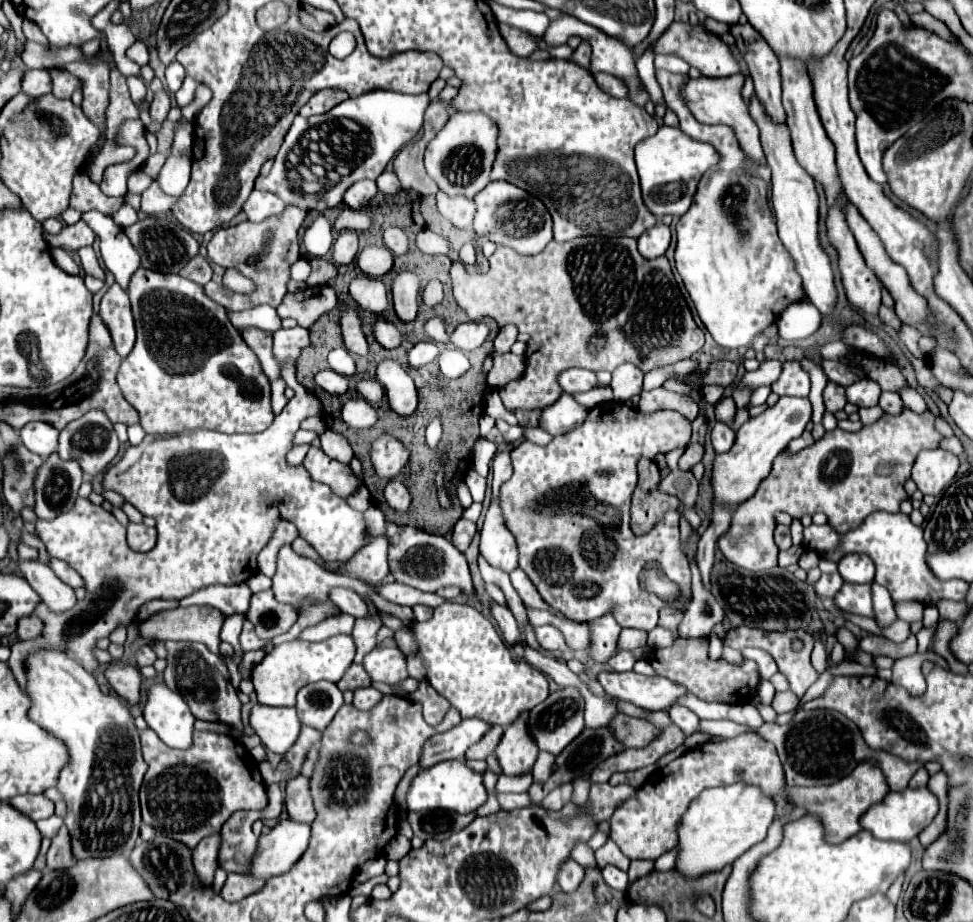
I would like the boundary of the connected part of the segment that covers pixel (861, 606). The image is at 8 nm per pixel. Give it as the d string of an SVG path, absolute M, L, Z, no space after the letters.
M845 583L845 585L837 591L837 595L835 595L835 603L837 603L843 611L847 611L847 613L873 617L871 585Z

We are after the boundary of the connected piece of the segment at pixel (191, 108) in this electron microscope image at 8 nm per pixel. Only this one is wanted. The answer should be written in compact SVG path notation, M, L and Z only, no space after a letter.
M199 85L199 87L197 87L197 91L195 91L193 101L185 107L185 117L193 119L193 117L195 117L195 113L199 113L199 111L209 103L209 99L211 99L211 91L209 91L207 87Z

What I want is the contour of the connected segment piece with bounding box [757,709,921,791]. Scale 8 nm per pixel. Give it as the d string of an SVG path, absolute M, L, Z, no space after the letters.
M799 709L791 723L787 725L765 723L757 733L775 745L785 769L787 785L831 785L839 781L841 777L849 775L851 765L861 763L861 761L873 761L883 771L885 779L889 781L891 791L903 791L909 785L913 771L921 767L921 765L905 763L903 759L895 759L893 755L887 755L885 751L873 751L871 747L867 747L857 725L849 721L845 715L841 715L839 711Z

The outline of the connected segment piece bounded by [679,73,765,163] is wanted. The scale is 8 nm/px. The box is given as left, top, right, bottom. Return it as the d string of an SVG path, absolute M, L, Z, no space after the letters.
M729 75L729 77L697 77L691 79L687 77L687 83L681 87L679 95L685 99L689 111L693 113L693 117L701 123L707 125L715 125L715 123L727 123L729 127L735 127L737 139L743 147L743 151L757 163L765 163L763 159L763 149L761 149L761 141L759 141L759 127L755 125L755 121L749 115L747 103L741 99L741 87L743 87L743 75Z

